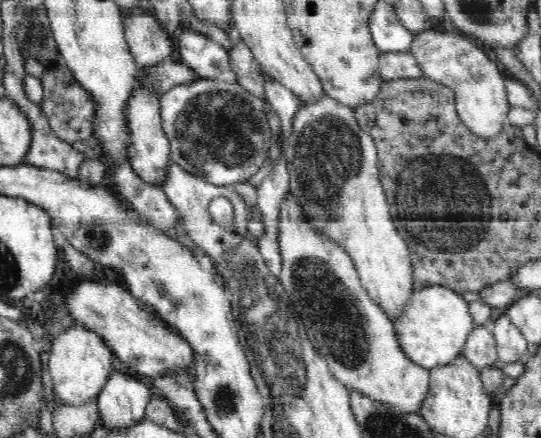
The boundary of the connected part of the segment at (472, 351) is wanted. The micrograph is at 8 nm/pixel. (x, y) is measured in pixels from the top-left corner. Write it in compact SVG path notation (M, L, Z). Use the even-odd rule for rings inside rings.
M491 324L475 326L472 329L461 355L465 356L478 370L494 365L498 353Z

